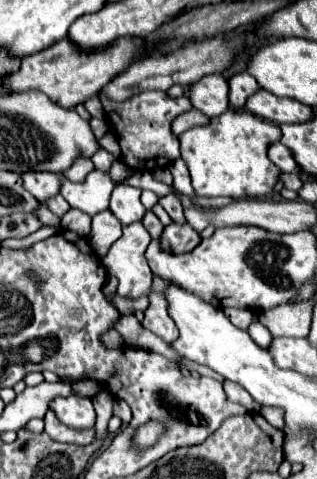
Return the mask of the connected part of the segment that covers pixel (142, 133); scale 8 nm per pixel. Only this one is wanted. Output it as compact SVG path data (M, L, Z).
M144 90L144 92L138 92L124 102L114 102L114 100L106 98L104 94L100 94L98 98L104 106L108 126L114 130L114 134L120 140L122 162L128 164L128 168L132 168L132 170L156 170L156 168L166 168L174 160L180 158L180 142L172 134L170 124L178 114L192 110L192 104L186 96L170 98L162 90Z

